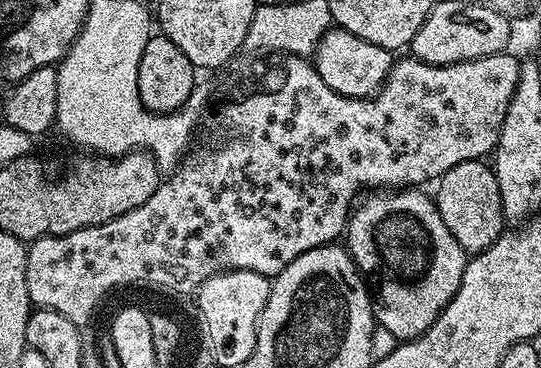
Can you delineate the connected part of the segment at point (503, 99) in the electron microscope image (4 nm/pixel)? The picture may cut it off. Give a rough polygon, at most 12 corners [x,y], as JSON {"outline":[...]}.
{"outline":[[508,51],[344,96],[278,55],[127,214],[27,248],[78,326],[120,284],[278,276],[356,194],[488,157]]}

